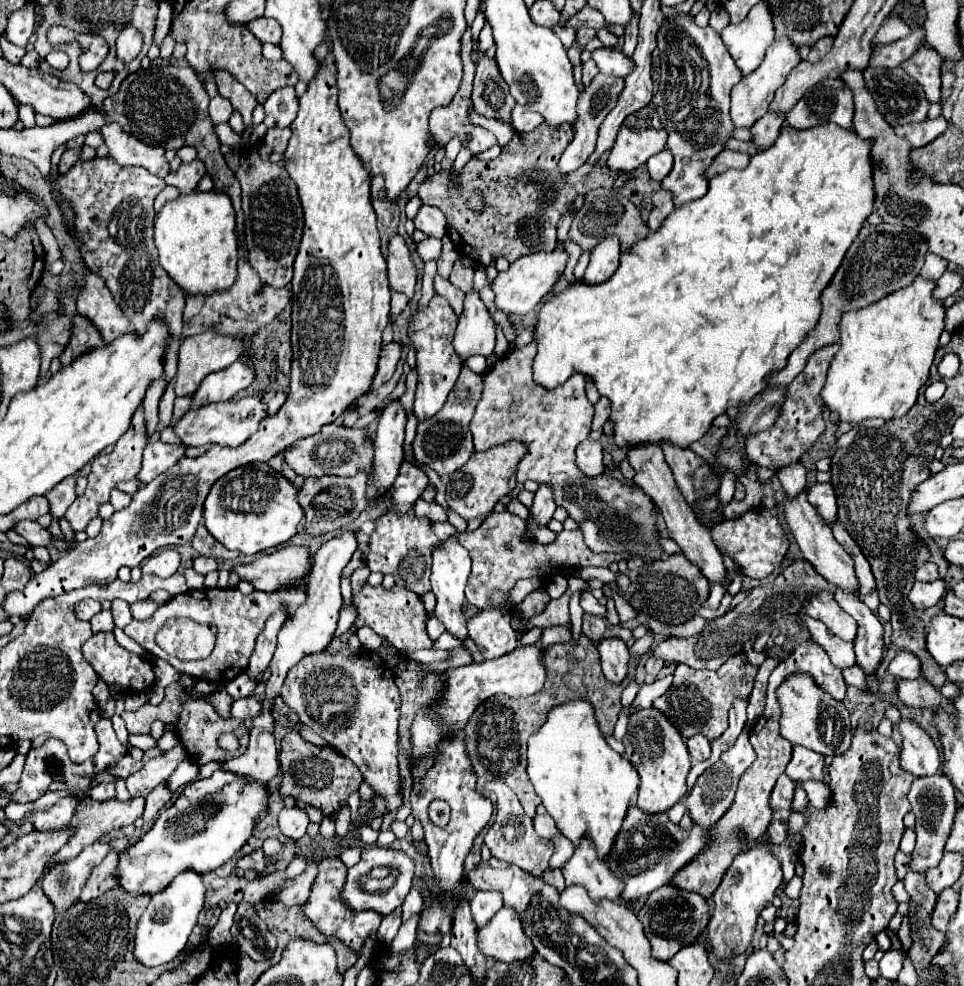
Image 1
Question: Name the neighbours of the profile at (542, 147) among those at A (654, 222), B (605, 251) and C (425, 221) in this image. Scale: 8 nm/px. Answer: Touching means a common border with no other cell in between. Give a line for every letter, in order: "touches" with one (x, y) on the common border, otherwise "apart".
A: apart
B: apart
C: touches (441, 211)

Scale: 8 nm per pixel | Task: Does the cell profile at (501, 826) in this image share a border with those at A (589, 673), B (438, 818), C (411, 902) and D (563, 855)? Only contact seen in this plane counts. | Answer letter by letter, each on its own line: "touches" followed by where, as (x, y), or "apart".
A: touches (513, 791)
B: apart
C: apart
D: touches (551, 854)

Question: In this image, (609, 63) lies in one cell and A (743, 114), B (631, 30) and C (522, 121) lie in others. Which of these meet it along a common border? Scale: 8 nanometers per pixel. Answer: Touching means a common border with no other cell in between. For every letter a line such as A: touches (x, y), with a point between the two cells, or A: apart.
A: apart
B: touches (625, 53)
C: apart

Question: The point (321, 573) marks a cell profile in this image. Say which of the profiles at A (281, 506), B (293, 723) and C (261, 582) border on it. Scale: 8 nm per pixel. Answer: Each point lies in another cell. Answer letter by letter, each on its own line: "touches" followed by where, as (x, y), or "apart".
A: apart
B: touches (272, 698)
C: touches (311, 570)

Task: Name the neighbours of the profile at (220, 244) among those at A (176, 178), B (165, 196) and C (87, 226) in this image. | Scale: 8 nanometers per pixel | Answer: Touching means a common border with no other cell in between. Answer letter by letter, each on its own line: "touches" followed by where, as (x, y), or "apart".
A: touches (188, 193)
B: touches (166, 203)
C: touches (159, 260)

